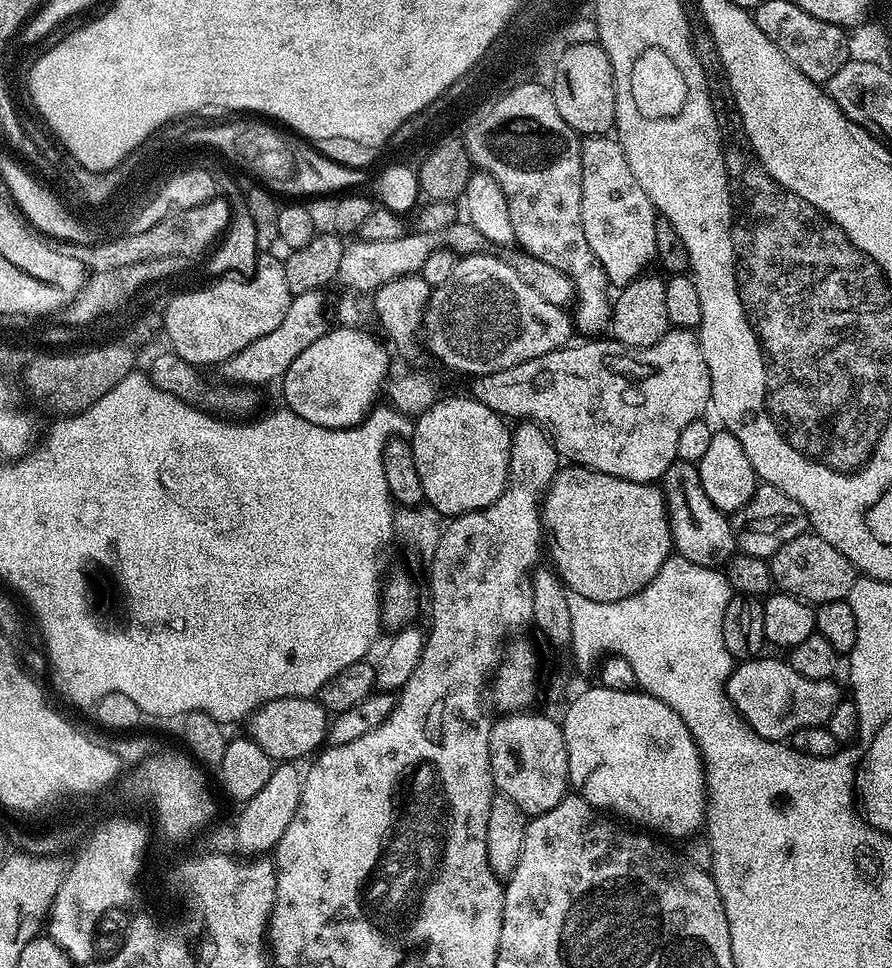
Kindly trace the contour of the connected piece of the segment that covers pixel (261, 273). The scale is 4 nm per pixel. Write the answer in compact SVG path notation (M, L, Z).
M276 254L257 255L256 271L250 278L224 278L221 284L173 295L165 306L162 325L172 343L171 351L193 366L220 366L255 339L270 334L282 322L293 299L290 286L286 286L283 259L272 255Z

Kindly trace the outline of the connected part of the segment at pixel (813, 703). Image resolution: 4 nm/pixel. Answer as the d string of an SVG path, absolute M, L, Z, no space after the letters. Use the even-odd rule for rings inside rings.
M764 659L737 663L728 676L726 695L737 715L759 736L777 742L787 741L806 726L827 725L830 714L842 699L837 681L802 678L787 659Z

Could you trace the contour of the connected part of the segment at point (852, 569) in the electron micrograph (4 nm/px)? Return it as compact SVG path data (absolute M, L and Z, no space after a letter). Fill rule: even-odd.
M805 534L786 542L770 557L772 583L781 592L796 596L813 606L847 600L854 582L858 579L855 564L850 563L830 542L815 534Z

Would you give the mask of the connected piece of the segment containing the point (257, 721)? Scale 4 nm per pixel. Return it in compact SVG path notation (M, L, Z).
M307 696L278 698L274 702L268 702L252 713L251 724L251 739L262 746L262 750L266 750L266 754L274 762L300 762L303 756L311 757L330 736L330 713L320 705L319 699Z

